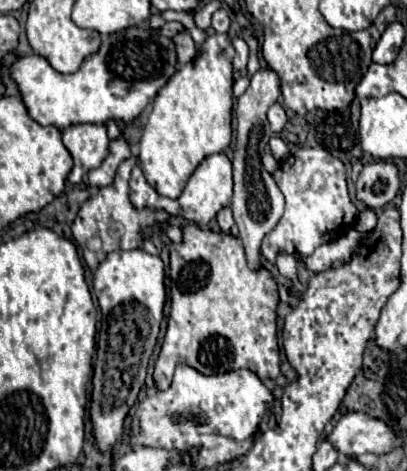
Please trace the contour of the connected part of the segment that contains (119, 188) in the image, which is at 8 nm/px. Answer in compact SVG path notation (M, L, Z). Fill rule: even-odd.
M130 156L124 160L116 172L116 178L110 186L104 186L98 190L96 196L86 200L82 208L78 210L78 216L72 224L72 236L78 242L78 246L84 252L86 264L96 270L96 266L108 256L112 250L132 250L142 246L142 228L152 226L156 222L164 222L170 216L164 212L156 210L136 210L128 198L128 180L130 180L130 170L138 162L136 156Z

